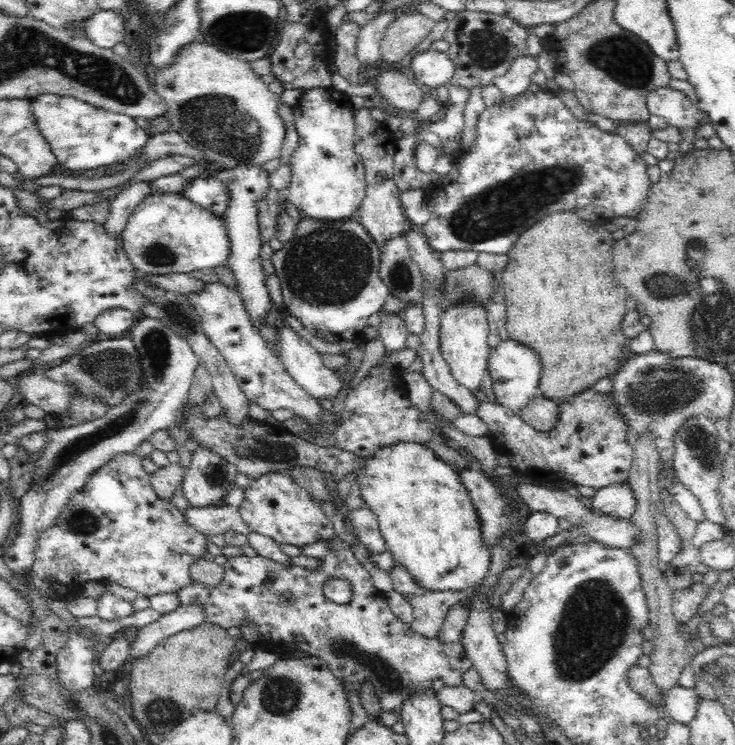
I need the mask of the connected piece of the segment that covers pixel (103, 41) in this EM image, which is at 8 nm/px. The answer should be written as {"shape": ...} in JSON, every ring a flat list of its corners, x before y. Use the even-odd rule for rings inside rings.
{"shape":[[118,8,116,10,100,10,85,20,83,24,83,33,99,48,112,49,118,42,125,41,124,19,122,12,126,9]]}

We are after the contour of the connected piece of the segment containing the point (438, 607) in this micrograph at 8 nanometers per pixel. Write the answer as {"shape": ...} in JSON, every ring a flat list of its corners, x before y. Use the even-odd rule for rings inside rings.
{"shape":[[482,583,477,584,474,588,466,588,462,592,458,592,458,590,424,590,421,593,410,595,406,598,413,607,414,618,410,627,425,637,435,637,443,625,450,606,472,596,473,593,478,592,481,586]]}

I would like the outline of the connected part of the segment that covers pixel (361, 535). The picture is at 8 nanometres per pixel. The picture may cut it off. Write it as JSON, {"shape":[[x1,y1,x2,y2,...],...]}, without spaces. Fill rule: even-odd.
{"shape":[[368,506,349,512,349,524,354,527,356,539,370,554,380,554,387,549,385,539,379,529,379,522,374,511]]}

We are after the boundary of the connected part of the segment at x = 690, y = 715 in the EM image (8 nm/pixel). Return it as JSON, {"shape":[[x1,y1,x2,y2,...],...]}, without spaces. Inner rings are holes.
{"shape":[[676,684,664,696,664,707,673,722,688,725,694,720,699,698,695,688,683,688]]}

